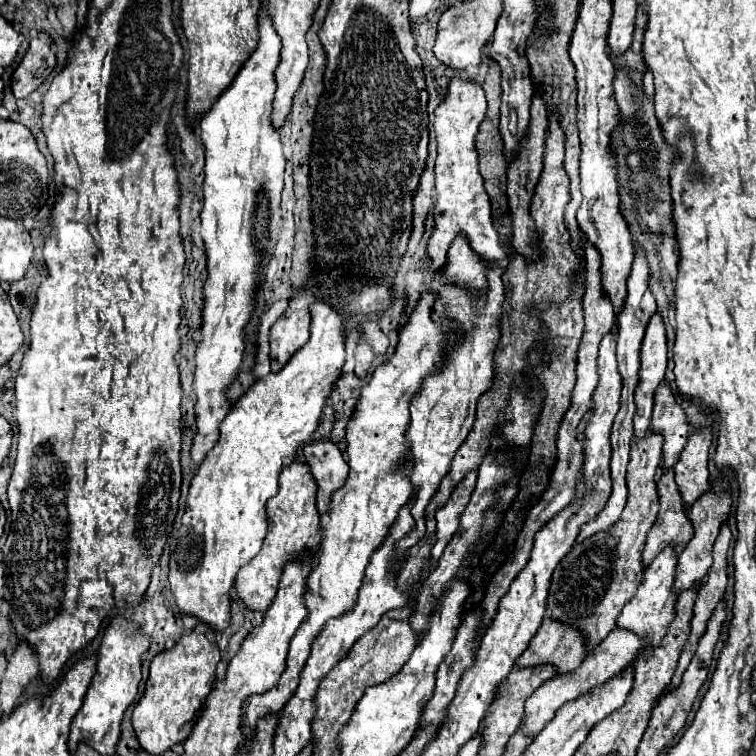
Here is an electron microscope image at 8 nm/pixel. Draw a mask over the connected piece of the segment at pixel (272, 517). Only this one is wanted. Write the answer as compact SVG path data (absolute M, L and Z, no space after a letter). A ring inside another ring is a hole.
M292 461L288 467L284 467L284 471L280 473L280 491L272 499L268 499L266 511L268 511L268 533L264 545L260 553L254 559L250 559L250 563L244 565L236 575L238 597L250 609L268 609L268 605L276 595L282 569L290 559L300 557L306 549L310 549L312 553L318 551L320 515L316 511L316 481L310 475L308 463Z

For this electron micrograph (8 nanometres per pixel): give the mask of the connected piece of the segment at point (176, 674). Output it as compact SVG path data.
M202 633L184 635L174 643L174 647L158 653L152 659L146 691L132 713L132 725L144 751L160 755L164 751L170 751L176 743L184 743L196 719L200 717L200 711L204 709L206 697L212 691L218 661L218 647L212 645Z

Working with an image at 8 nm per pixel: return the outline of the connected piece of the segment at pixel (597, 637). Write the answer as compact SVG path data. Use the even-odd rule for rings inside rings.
M648 429L646 437L636 437L630 443L630 463L626 473L626 485L628 485L628 501L622 513L622 519L604 535L594 535L586 539L584 543L576 545L556 567L548 591L548 611L554 619L562 623L570 623L578 627L580 631L586 631L586 641L594 647L600 643L616 625L616 617L620 615L626 601L634 597L634 591L642 577L642 549L646 543L646 533L656 521L658 513L658 487L656 487L656 473L662 457L662 435Z

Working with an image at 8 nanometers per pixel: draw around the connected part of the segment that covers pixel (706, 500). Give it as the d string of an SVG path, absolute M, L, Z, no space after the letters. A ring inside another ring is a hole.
M708 489L704 491L704 495L700 495L688 509L688 515L692 519L692 527L694 527L694 537L688 541L688 545L682 549L682 553L678 555L678 569L676 569L676 583L674 583L674 591L680 593L682 589L688 589L690 585L694 585L696 581L706 579L706 573L712 565L712 545L718 537L718 529L722 525L722 521L726 521L730 511L730 489Z

